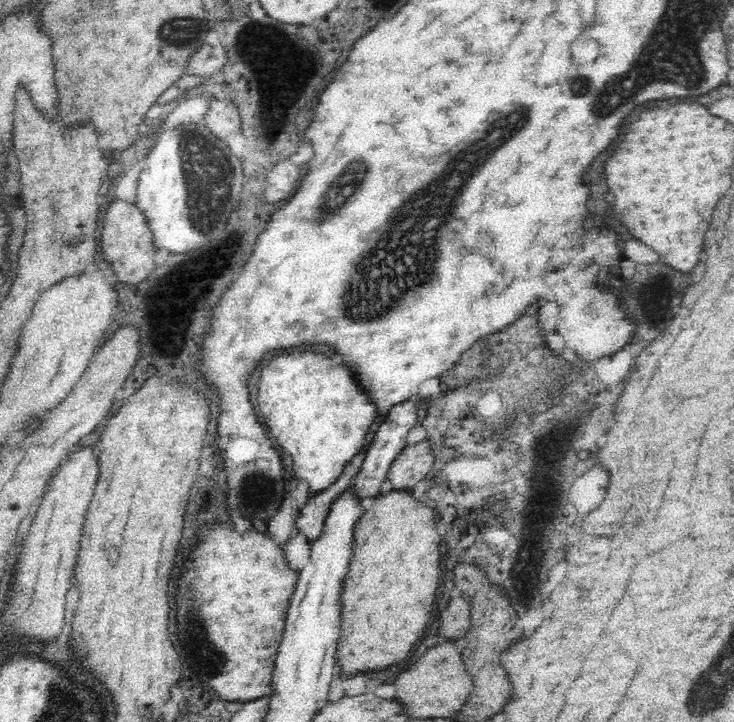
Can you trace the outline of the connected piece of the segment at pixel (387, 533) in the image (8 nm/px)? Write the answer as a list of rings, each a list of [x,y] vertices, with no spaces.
[[[426,438],[420,442],[414,444],[407,444],[402,452],[398,453],[398,456],[393,460],[392,466],[390,467],[387,478],[392,483],[393,488],[390,492],[386,492],[384,496],[376,496],[375,500],[371,504],[370,508],[366,512],[362,513],[358,524],[356,525],[355,532],[355,547],[354,547],[354,558],[350,563],[350,570],[345,578],[345,587],[342,591],[342,630],[337,645],[337,658],[341,662],[341,670],[343,672],[356,672],[360,670],[379,670],[383,669],[391,664],[400,663],[408,656],[408,652],[412,650],[412,646],[416,644],[416,641],[424,634],[426,630],[427,620],[430,620],[430,613],[432,612],[432,604],[436,596],[436,588],[438,588],[438,580],[440,580],[440,542],[443,537],[440,538],[436,526],[441,518],[441,514],[435,508],[431,508],[425,503],[425,499],[414,497],[413,486],[422,480],[424,476],[428,475],[435,463],[435,456],[431,452],[432,444],[431,441]]]

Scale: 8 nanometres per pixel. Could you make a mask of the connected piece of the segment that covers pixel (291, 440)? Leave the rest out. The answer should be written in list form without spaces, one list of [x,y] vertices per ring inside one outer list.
[[[294,352],[294,354],[284,354],[268,362],[262,370],[262,378],[258,382],[258,406],[260,414],[264,416],[264,422],[270,430],[270,434],[276,436],[278,444],[286,450],[284,458],[292,456],[293,478],[304,480],[310,490],[309,498],[314,498],[322,490],[332,484],[344,468],[346,462],[350,462],[352,457],[362,448],[367,429],[374,423],[374,406],[368,403],[368,399],[358,391],[354,390],[352,375],[346,366],[336,366],[332,368],[330,362],[314,352]]]

